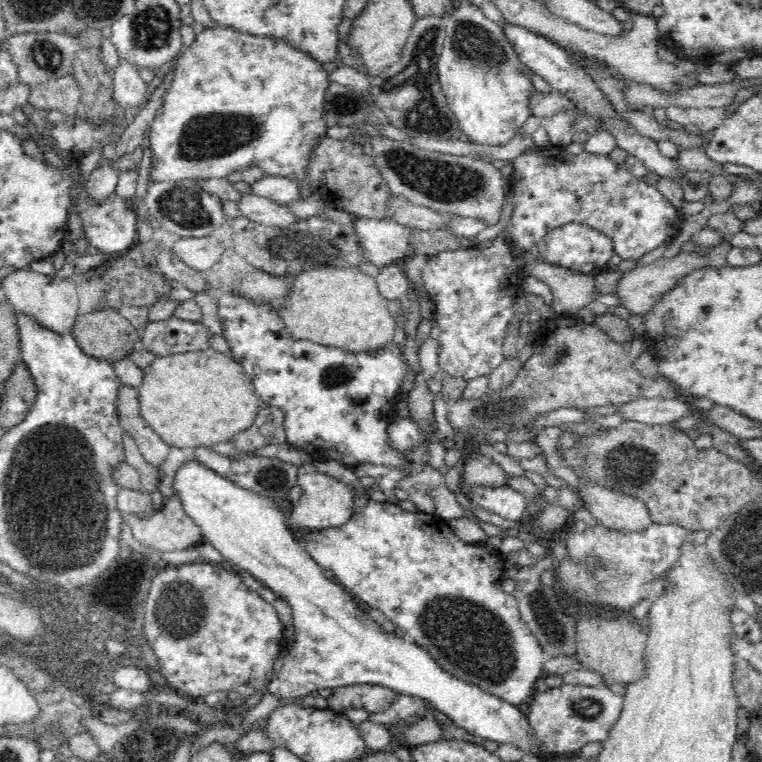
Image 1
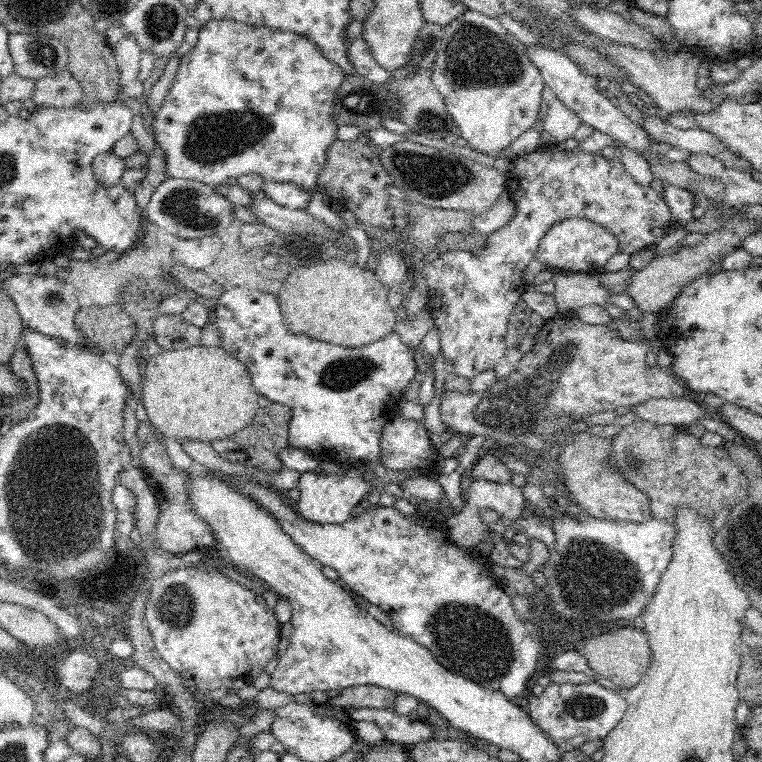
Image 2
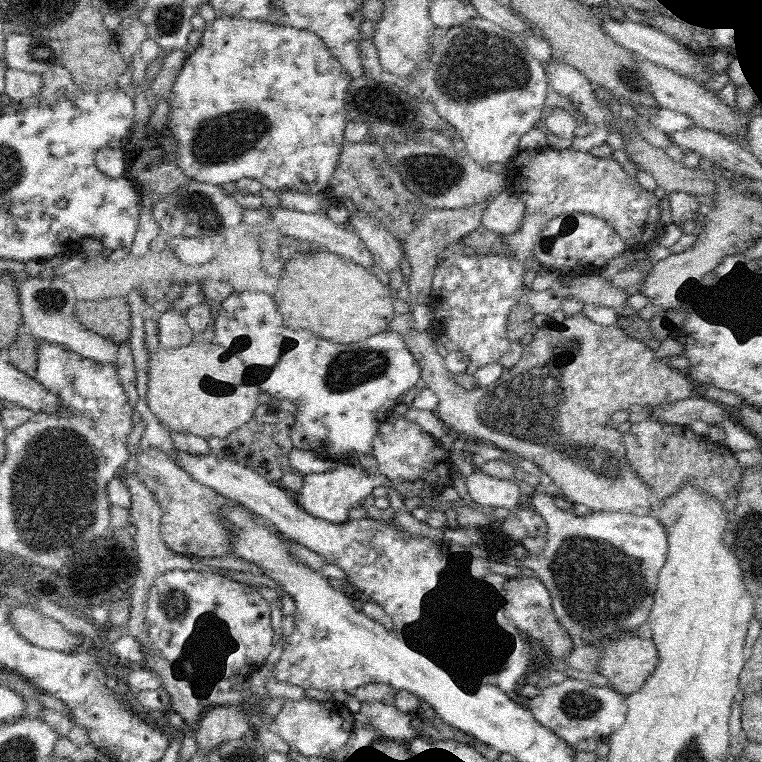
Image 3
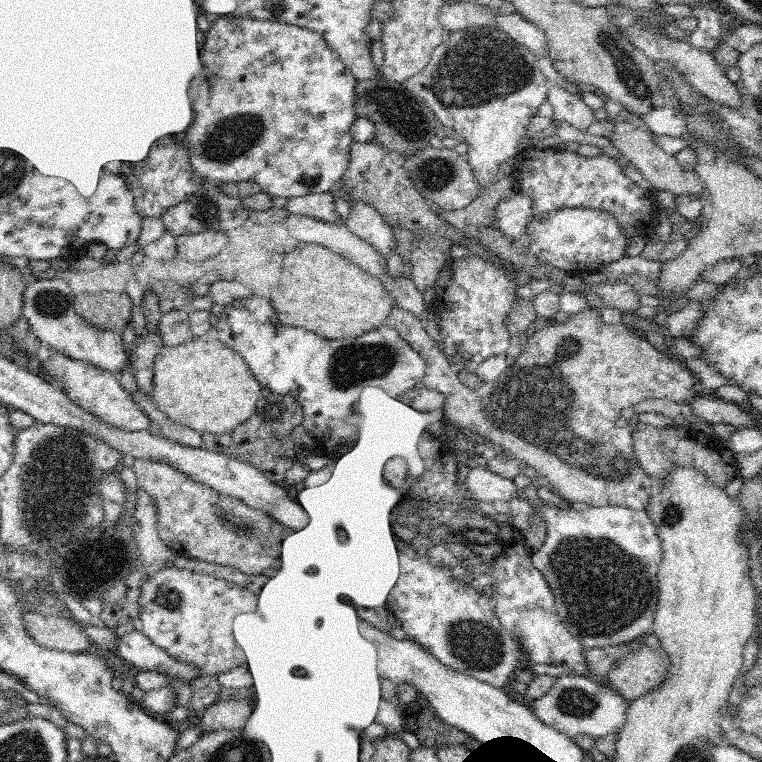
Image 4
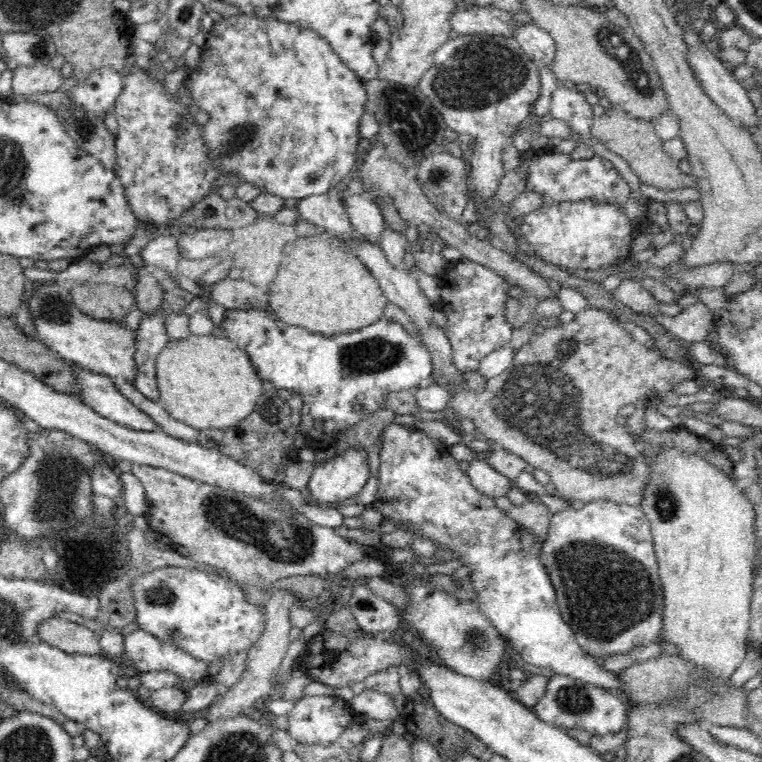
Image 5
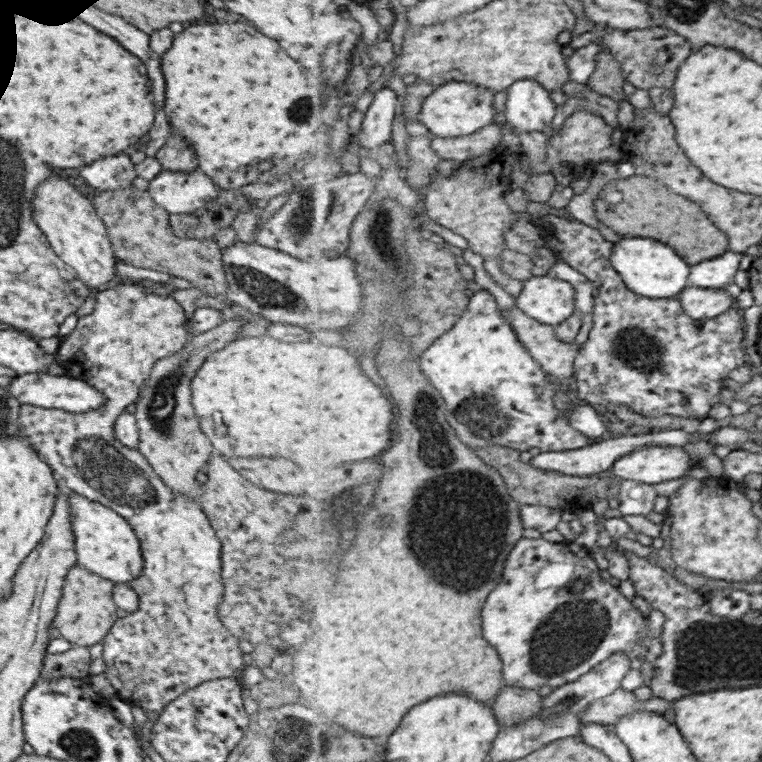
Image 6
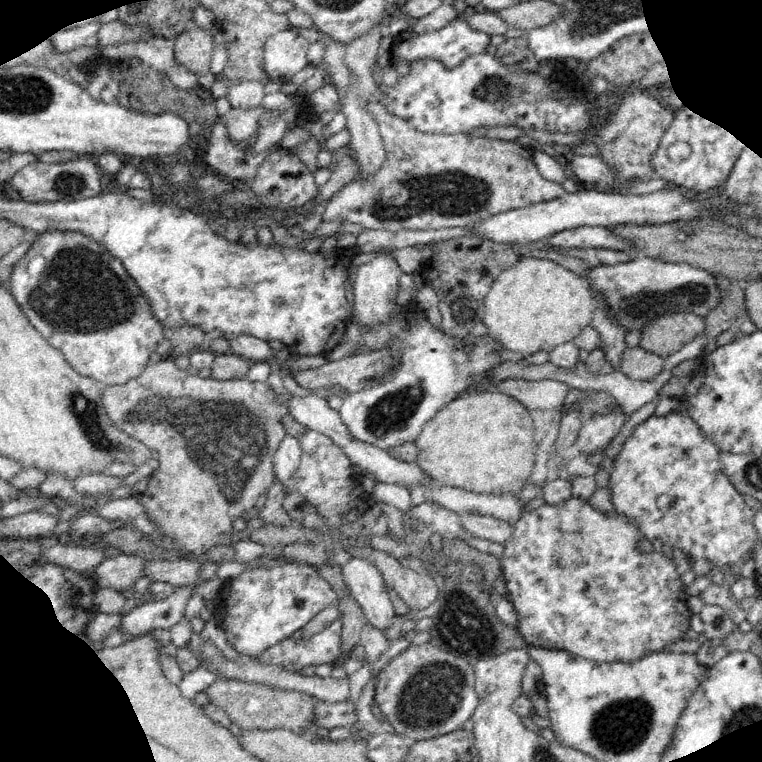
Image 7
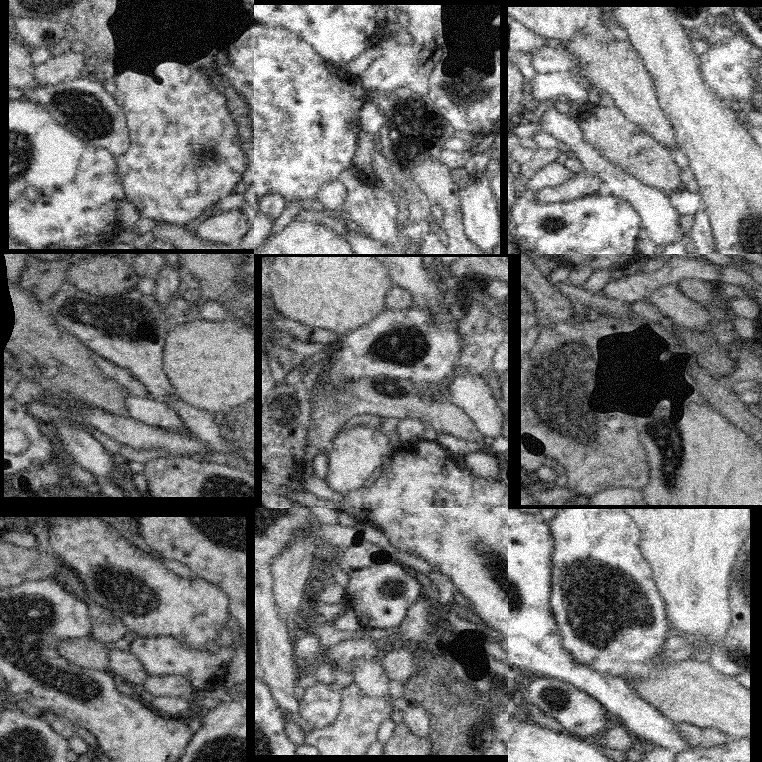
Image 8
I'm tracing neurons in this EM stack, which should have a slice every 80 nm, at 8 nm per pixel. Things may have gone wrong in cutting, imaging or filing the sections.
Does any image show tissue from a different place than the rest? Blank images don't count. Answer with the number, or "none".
6

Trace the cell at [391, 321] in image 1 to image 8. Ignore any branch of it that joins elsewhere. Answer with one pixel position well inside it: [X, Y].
[323, 275]

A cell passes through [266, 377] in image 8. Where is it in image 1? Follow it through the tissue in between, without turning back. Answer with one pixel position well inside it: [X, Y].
[195, 399]

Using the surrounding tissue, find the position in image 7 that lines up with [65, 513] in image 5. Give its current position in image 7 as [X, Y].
[603, 121]

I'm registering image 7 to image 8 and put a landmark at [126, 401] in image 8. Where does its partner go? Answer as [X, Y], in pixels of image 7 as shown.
[598, 236]

